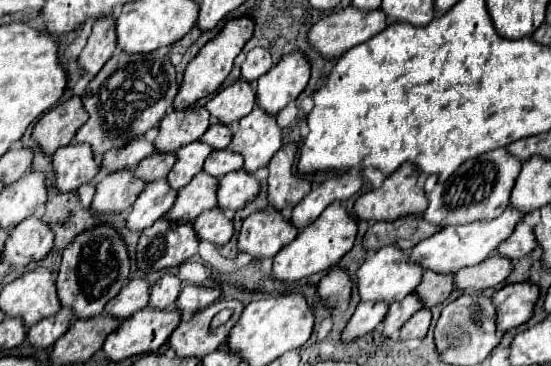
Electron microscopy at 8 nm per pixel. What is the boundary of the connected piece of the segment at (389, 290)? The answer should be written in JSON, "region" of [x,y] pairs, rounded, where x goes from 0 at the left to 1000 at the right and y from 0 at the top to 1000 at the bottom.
{"region":[[[697,672],[682,689],[675,689],[664,716],[650,738],[650,792],[657,820],[704,820],[719,825],[733,809],[740,809],[755,781],[766,770],[770,732],[759,716],[744,716],[744,699],[726,683],[722,672]]]}

